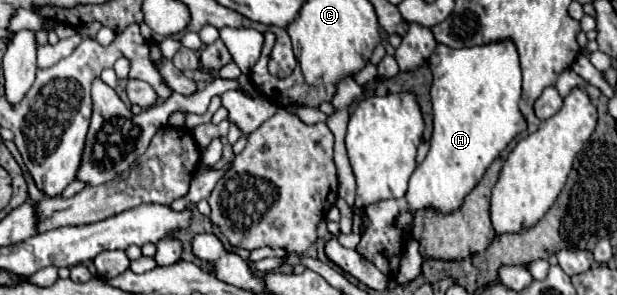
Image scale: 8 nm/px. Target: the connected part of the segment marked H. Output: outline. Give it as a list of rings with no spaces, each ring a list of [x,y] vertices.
[[[510,39],[462,49],[436,45],[428,61],[434,75],[430,89],[434,115],[430,151],[410,177],[410,187],[402,199],[378,201],[364,209],[370,217],[370,227],[362,233],[358,253],[390,279],[398,275],[400,257],[404,253],[402,245],[406,243],[406,225],[412,223],[414,211],[434,207],[442,209],[442,213],[450,213],[458,209],[466,193],[482,179],[488,165],[514,135],[526,129],[526,121],[518,109],[522,73],[516,45]]]

